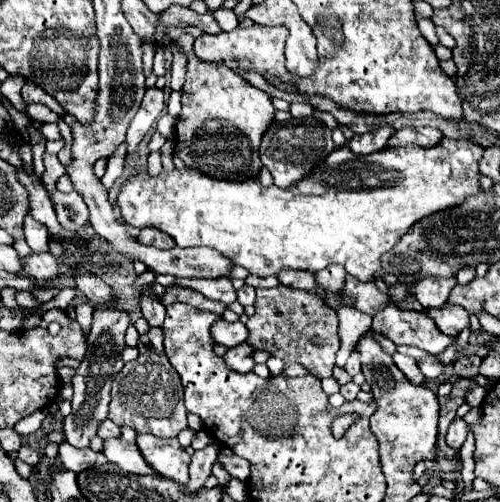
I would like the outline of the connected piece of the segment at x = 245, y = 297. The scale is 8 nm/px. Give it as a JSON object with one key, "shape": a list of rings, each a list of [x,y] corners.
{"shape":[[[249,285],[241,287],[241,289],[237,291],[237,301],[239,301],[243,307],[253,305],[253,303],[255,303],[255,287],[249,287]]]}

